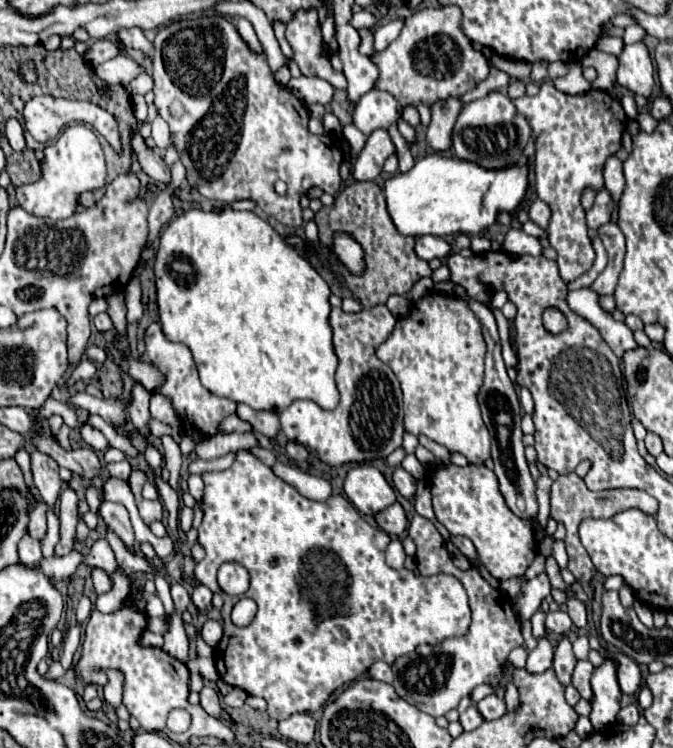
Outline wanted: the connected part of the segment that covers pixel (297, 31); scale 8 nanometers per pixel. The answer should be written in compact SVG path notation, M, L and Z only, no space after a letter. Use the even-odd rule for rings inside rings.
M300 8L292 16L286 28L286 40L294 50L294 62L304 76L318 76L328 80L334 88L344 90L346 78L342 72L336 72L324 54L324 40L318 22L316 8Z

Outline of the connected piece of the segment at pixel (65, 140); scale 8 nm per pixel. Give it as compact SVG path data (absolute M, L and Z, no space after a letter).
M86 124L68 126L60 138L44 148L44 160L40 162L40 178L32 184L22 184L16 188L18 204L32 216L64 220L78 208L78 198L86 190L98 190L106 182L104 152L92 128Z

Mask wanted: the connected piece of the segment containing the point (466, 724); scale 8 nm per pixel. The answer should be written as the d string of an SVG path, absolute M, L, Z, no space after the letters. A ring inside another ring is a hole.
M472 704L464 714L460 714L460 724L462 724L462 728L464 728L466 732L476 730L478 726L482 726L482 722L484 722L484 718L482 718L482 714L476 710L474 704Z

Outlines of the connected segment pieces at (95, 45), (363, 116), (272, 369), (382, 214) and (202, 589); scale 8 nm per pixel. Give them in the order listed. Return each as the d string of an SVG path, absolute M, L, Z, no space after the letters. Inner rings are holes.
M92 40L90 42L90 48L88 52L84 54L84 60L90 64L90 66L98 66L114 56L120 54L120 48L116 42L112 40Z
M374 88L360 98L352 116L354 124L366 136L370 136L376 128L388 128L392 122L396 122L402 116L402 104L396 102L392 94Z
M222 204L214 210L200 210L192 208L182 212L180 216L172 218L172 222L164 228L160 236L160 246L154 258L154 274L156 274L156 290L158 290L158 312L160 312L160 322L162 330L168 340L172 342L182 342L186 344L196 360L198 372L200 372L200 382L204 388L208 388L216 396L224 396L236 402L244 402L252 406L254 410L276 410L282 412L288 408L294 400L312 400L320 404L324 410L334 410L340 402L336 384L334 384L334 372L338 366L338 358L332 348L332 330L328 324L328 314L330 314L330 288L324 282L324 278L310 266L302 254L290 246L264 218L260 218L254 212L238 212L232 210L230 204Z
M350 182L346 184L340 194L336 196L336 202L332 208L322 208L316 212L314 222L318 226L318 248L322 254L330 254L330 272L338 276L348 290L354 294L354 298L362 304L362 308L372 308L376 304L384 304L390 294L406 294L418 282L420 278L430 278L432 268L428 266L426 260L418 258L414 254L414 238L402 236L388 210L386 210L386 200L376 182ZM336 232L350 234L360 242L364 250L364 272L362 274L352 274L336 256L332 250L332 236Z
M196 586L192 592L192 602L196 604L196 608L208 608L212 604L212 590L208 590L206 586Z

